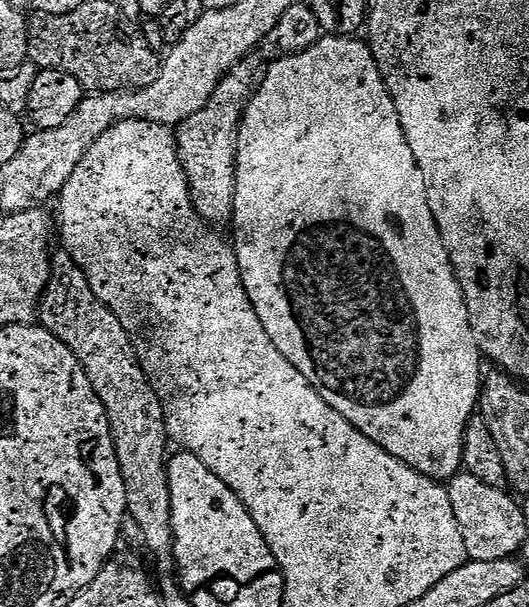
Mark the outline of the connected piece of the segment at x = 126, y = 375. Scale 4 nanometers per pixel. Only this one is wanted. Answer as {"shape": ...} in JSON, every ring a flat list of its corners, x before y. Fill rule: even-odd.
{"shape":[[64,250,51,256,49,281,39,305,39,320,45,329,58,336,77,356,107,410,115,450,127,490,127,512,137,523,153,556,169,560,173,555,173,523,169,470,165,456,167,408,150,373,146,372,139,348,133,345,120,315,91,290,87,274]]}

